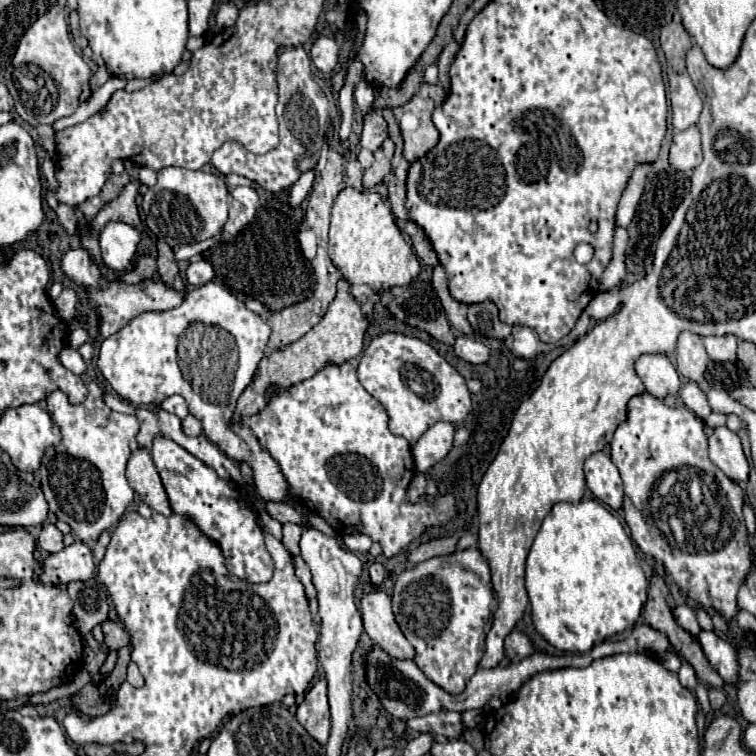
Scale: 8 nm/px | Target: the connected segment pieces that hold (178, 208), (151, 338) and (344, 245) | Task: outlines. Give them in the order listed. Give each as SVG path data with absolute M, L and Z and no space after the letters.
M165 167L157 173L157 185L143 195L141 207L147 227L171 247L179 247L199 243L221 233L229 215L229 191L225 181L215 173Z
M207 283L189 291L179 307L163 313L143 313L119 333L103 339L97 367L121 399L129 403L159 405L173 393L183 395L189 413L201 421L205 437L227 457L247 463L253 469L255 491L265 501L299 503L289 493L289 483L277 461L265 451L253 431L251 437L237 437L231 421L237 397L251 383L265 355L269 335L271 329L267 323L251 313L243 301L227 289Z
M345 187L333 203L329 257L353 285L365 283L373 289L389 289L395 285L409 285L419 275L419 261L383 197L353 187Z

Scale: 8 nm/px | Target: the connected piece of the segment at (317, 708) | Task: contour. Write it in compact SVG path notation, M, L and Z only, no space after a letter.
M321 677L305 695L303 703L297 707L297 721L307 729L307 733L321 745L329 739L329 703L327 703L327 681Z

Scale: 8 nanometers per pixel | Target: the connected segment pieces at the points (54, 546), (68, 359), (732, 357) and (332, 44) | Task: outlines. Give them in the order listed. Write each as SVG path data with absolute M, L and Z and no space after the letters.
M45 523L41 529L41 535L39 535L39 547L47 553L61 551L63 549L63 533L55 525Z
M73 347L63 349L61 355L59 355L59 361L61 361L69 371L73 371L75 375L83 375L83 373L87 371L87 363L83 361L83 357L81 357Z
M723 335L723 337L705 337L703 339L707 355L717 363L735 363L737 361L737 337Z
M321 35L313 41L313 47L309 51L313 65L323 71L323 73L331 73L337 65L337 55L339 55L339 45L333 37Z

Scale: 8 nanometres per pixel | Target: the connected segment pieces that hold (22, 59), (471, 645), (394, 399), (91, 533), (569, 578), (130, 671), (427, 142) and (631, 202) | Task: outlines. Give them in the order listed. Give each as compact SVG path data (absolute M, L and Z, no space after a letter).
M53 5L21 37L11 67L5 73L5 85L13 97L17 115L31 127L37 127L41 123L51 125L61 117L69 117L79 107L79 103L89 99L91 75L93 71L83 61L83 57L77 55L69 39L63 7Z
M463 549L455 551L451 555L433 557L427 561L421 561L409 569L405 569L393 587L393 613L395 621L399 623L403 635L407 641L415 647L415 663L417 667L441 689L453 695L461 693L465 689L467 679L477 671L479 661L485 653L485 635L487 625L491 617L491 605L493 605L495 591L491 585L491 571L487 565L487 559L479 549Z
M401 333L375 337L361 353L357 373L361 385L385 407L391 433L405 437L411 447L437 421L461 423L471 409L465 379L429 343L415 337Z
M87 383L87 389L89 395L81 405L71 405L61 391L55 391L47 399L49 413L61 427L61 443L47 449L39 477L49 509L73 529L79 541L93 545L103 531L119 523L135 497L135 491L127 483L125 467L131 455L131 443L139 431L139 421L133 415L109 409L101 401L103 389L95 383Z
M591 499L591 501L579 501L579 503L557 503L551 513L543 519L543 525L533 541L533 547L529 551L529 557L527 557L527 575L525 575L525 589L529 593L529 603L531 603L531 619L533 619L533 625L535 629L539 631L539 635L543 635L543 639L553 645L555 649L559 651L565 651L565 653L589 653L597 643L609 639L611 635L617 635L617 633L623 633L625 629L633 627L635 621L639 619L641 615L641 609L643 609L643 603L647 599L647 579L645 579L645 573L639 565L639 559L637 559L637 553L635 553L635 547L633 547L633 541L631 537L625 533L621 521L611 515L609 509L605 509L597 499Z
M131 661L127 667L127 677L126 680L133 685L133 687L143 687L143 675L139 673L137 665Z
M423 83L419 95L415 95L411 103L393 109L405 141L403 155L409 163L415 163L437 145L439 131L431 121L431 113L445 101L445 97L447 93L443 87Z
M641 163L633 171L629 185L619 201L619 209L617 209L617 225L619 227L627 227L635 215L635 209L644 193L645 181L648 174L648 164Z

